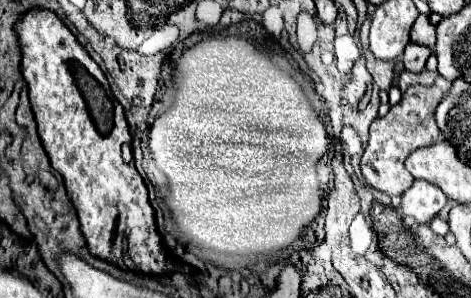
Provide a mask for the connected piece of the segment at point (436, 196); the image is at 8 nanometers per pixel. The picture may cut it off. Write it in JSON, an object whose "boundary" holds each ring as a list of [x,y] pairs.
{"boundary":[[[415,180],[413,186],[405,190],[401,206],[403,206],[403,212],[411,216],[415,222],[429,224],[445,206],[445,202],[447,198],[437,186],[425,180]]]}

